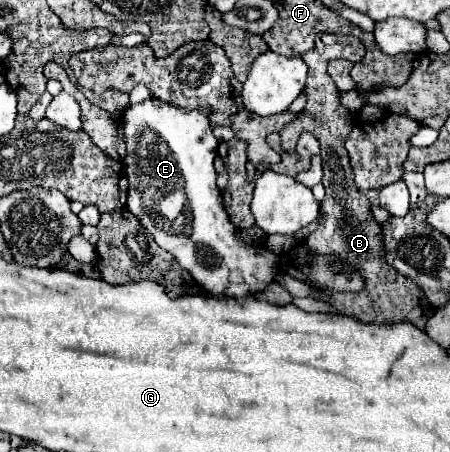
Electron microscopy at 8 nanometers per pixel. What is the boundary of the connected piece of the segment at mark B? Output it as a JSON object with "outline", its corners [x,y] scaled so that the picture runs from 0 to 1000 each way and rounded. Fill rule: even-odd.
{"outline":[[[709,71],[704,84],[700,84],[700,106],[691,115],[678,115],[669,119],[669,128],[678,133],[678,142],[687,146],[687,168],[682,168],[682,186],[678,186],[678,204],[682,204],[682,235],[678,235],[678,248],[673,252],[713,252],[713,261],[664,261],[660,270],[647,270],[642,279],[633,279],[624,288],[624,314],[629,314],[629,327],[651,327],[656,323],[656,310],[664,310],[669,292],[691,292],[709,314],[713,314],[713,345],[718,345],[718,398],[713,407],[722,412],[722,442],[713,447],[713,478],[709,478],[709,500],[696,518],[687,518],[687,527],[678,531],[682,540],[682,553],[687,562],[704,562],[704,566],[744,566],[744,571],[758,571],[762,588],[784,588],[802,615],[811,619],[811,633],[802,646],[749,646],[749,642],[727,642],[727,637],[709,637],[709,633],[696,633],[696,659],[704,664],[718,664],[727,673],[736,673],[753,695],[776,695],[776,699],[789,699],[798,708],[816,708],[816,712],[878,712],[878,708],[900,708],[900,712],[913,712],[913,717],[927,717],[931,726],[940,726],[958,699],[958,677],[949,681],[944,677],[944,655],[936,646],[936,637],[882,606],[882,597],[873,597],[860,575],[856,575],[856,544],[851,544],[851,518],[847,518],[847,496],[829,482],[824,473],[824,442],[802,429],[784,403],[784,381],[780,381],[780,367],[776,367],[776,350],[771,350],[771,332],[767,332],[767,310],[771,310],[771,296],[780,288],[780,270],[776,261],[767,261],[767,252],[776,252],[776,243],[767,243],[758,230],[753,230],[753,204],[744,195],[744,181],[736,177],[736,168],[727,164],[727,137],[740,131],[767,131],[784,139],[800,137],[811,124],[811,102],[807,93],[793,84],[793,80],[780,80],[780,75],[727,75],[727,71]]]}

